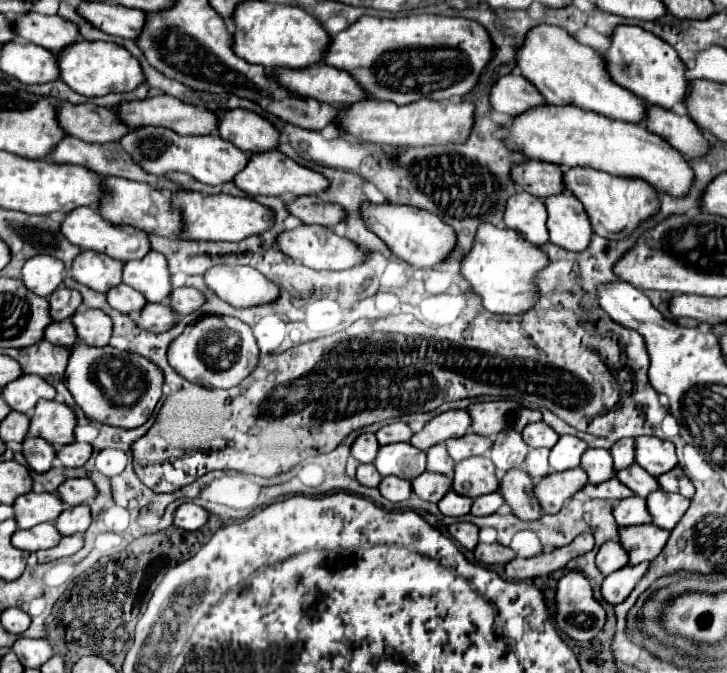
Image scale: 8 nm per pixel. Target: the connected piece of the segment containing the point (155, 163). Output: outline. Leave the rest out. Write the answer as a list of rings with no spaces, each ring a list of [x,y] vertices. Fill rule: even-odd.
[[[152,125],[132,127],[120,139],[120,145],[122,149],[126,149],[126,153],[132,155],[132,161],[136,161],[150,175],[168,175],[172,171],[180,171],[206,185],[222,185],[226,181],[232,181],[234,175],[242,167],[246,167],[248,157],[250,157],[250,153],[240,151],[232,143],[222,141],[216,133],[184,137],[184,135],[174,133],[172,129],[152,127]]]

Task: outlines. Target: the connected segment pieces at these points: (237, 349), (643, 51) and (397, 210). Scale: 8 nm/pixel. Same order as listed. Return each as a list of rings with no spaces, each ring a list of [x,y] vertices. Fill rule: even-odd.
[[[204,315],[196,323],[186,325],[184,333],[172,341],[168,349],[168,363],[190,383],[206,389],[230,389],[240,385],[240,381],[246,379],[258,365],[258,345],[252,329],[244,321]]]
[[[618,25],[610,41],[612,43],[606,51],[602,51],[602,57],[606,59],[606,71],[610,73],[614,83],[630,89],[646,103],[660,105],[664,109],[672,109],[676,103],[684,101],[684,95],[688,89],[684,63],[680,61],[678,53],[674,53],[674,49],[666,45],[666,41],[634,25]]]
[[[364,201],[360,207],[360,217],[364,225],[376,233],[390,251],[404,259],[406,263],[414,267],[432,267],[434,263],[442,261],[456,245],[456,235],[450,225],[446,225],[442,219],[438,219],[434,213],[410,207],[410,205],[398,205],[398,203],[372,203]]]

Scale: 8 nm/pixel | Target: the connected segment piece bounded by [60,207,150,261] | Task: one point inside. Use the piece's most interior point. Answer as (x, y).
(84, 227)

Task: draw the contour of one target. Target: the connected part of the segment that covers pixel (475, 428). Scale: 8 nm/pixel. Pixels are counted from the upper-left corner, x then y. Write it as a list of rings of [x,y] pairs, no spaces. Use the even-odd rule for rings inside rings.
[[[490,401],[490,403],[472,403],[468,407],[472,425],[470,431],[478,435],[496,435],[504,429],[522,431],[524,425],[540,421],[542,413],[538,409],[528,409],[516,401]]]

